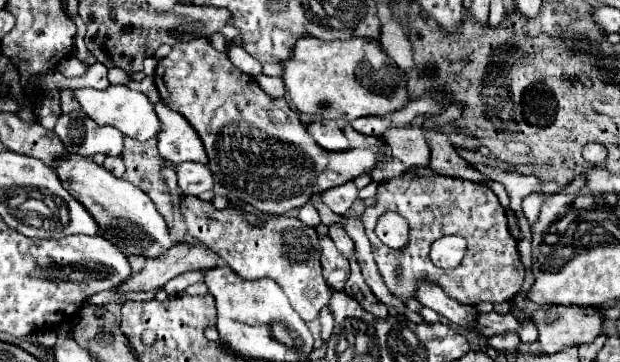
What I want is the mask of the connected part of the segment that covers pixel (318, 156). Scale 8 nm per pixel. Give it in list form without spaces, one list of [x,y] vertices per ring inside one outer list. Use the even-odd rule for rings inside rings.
[[[196,38],[190,42],[178,42],[172,46],[172,52],[158,62],[154,72],[154,82],[160,92],[160,98],[166,106],[186,116],[186,120],[196,128],[202,138],[202,144],[208,154],[208,168],[214,178],[228,190],[232,202],[250,204],[252,208],[268,214],[286,214],[294,208],[302,208],[316,194],[322,194],[328,188],[350,182],[352,178],[368,172],[378,162],[378,156],[384,156],[384,150],[350,150],[350,152],[326,152],[308,134],[306,126],[300,120],[298,112],[292,112],[286,100],[270,98],[252,76],[242,74],[228,60],[226,52],[216,52],[208,38]]]

